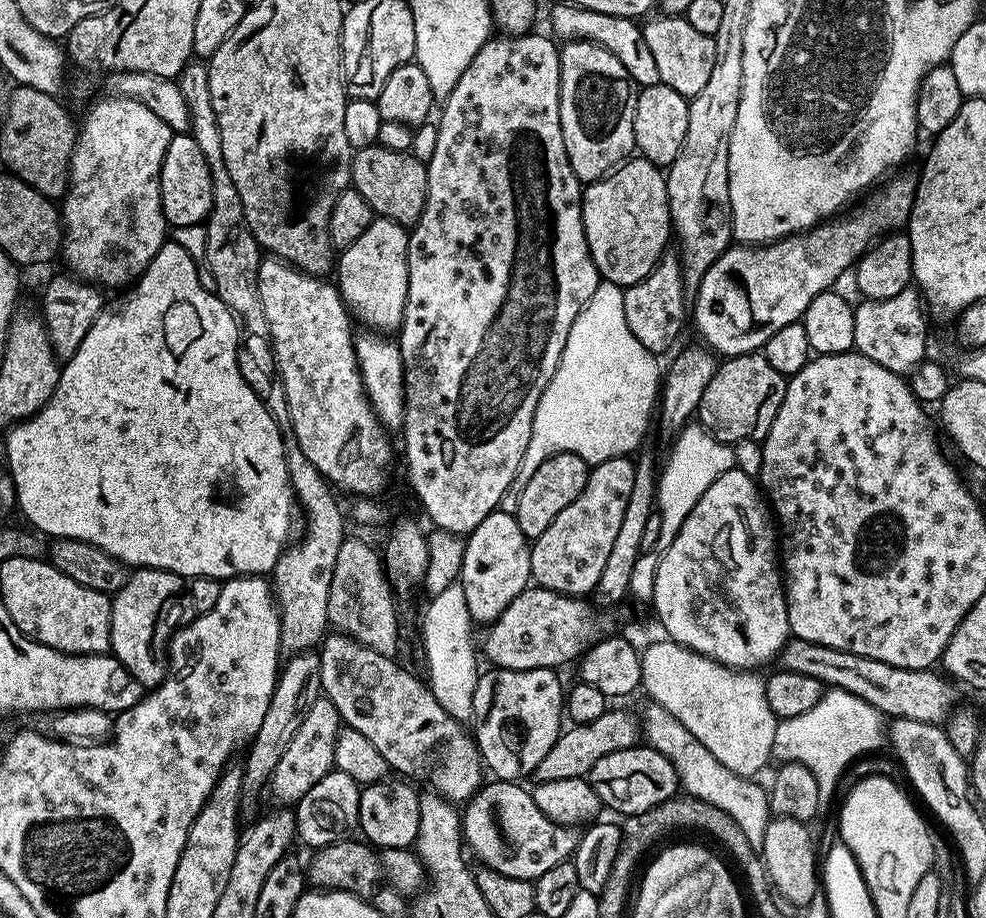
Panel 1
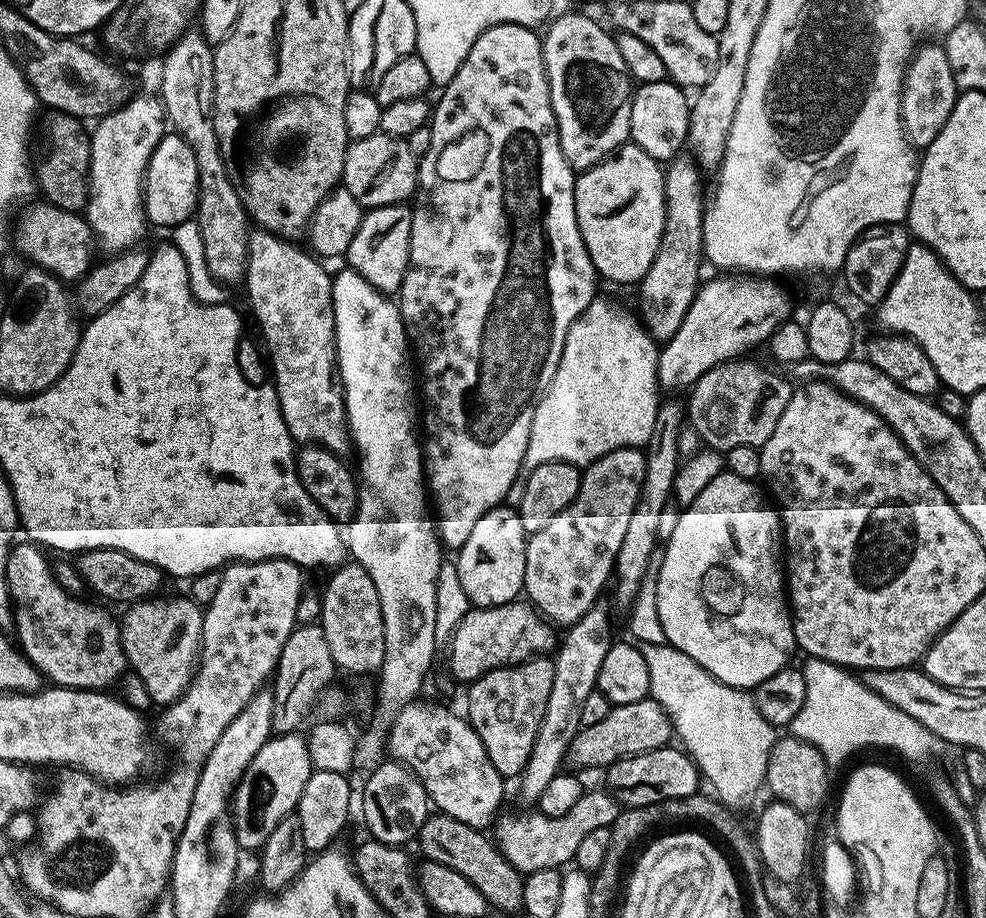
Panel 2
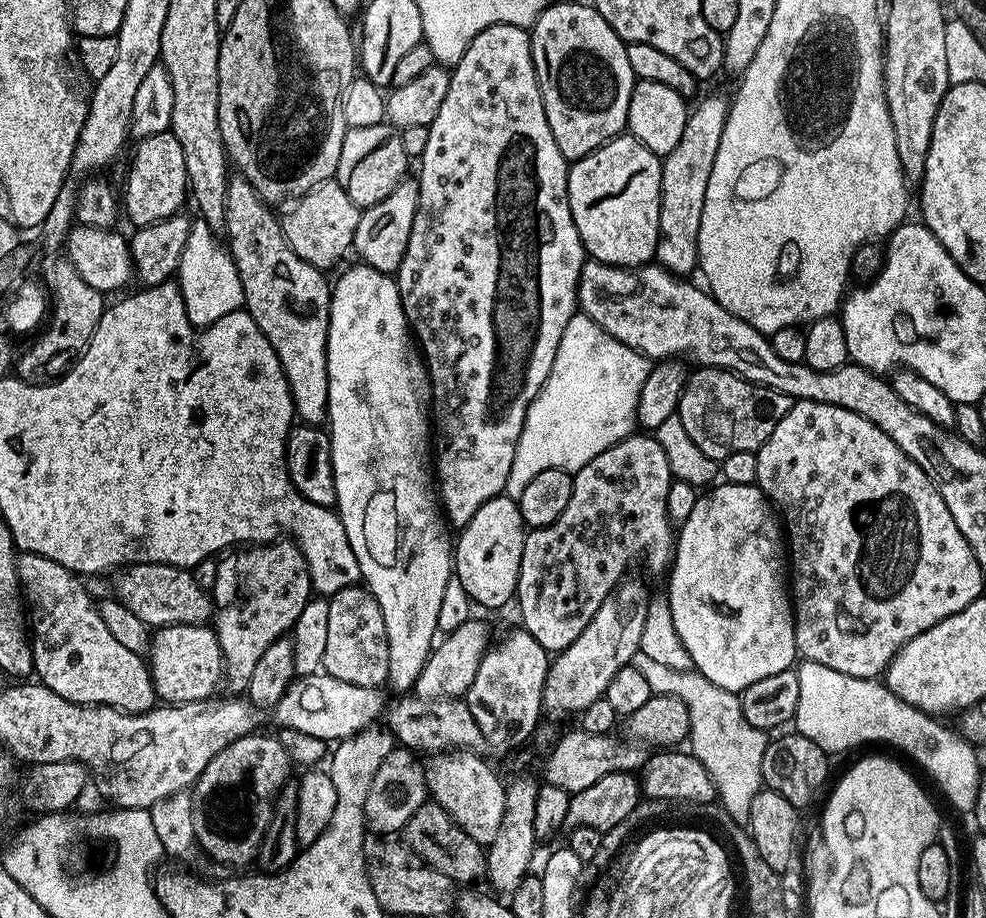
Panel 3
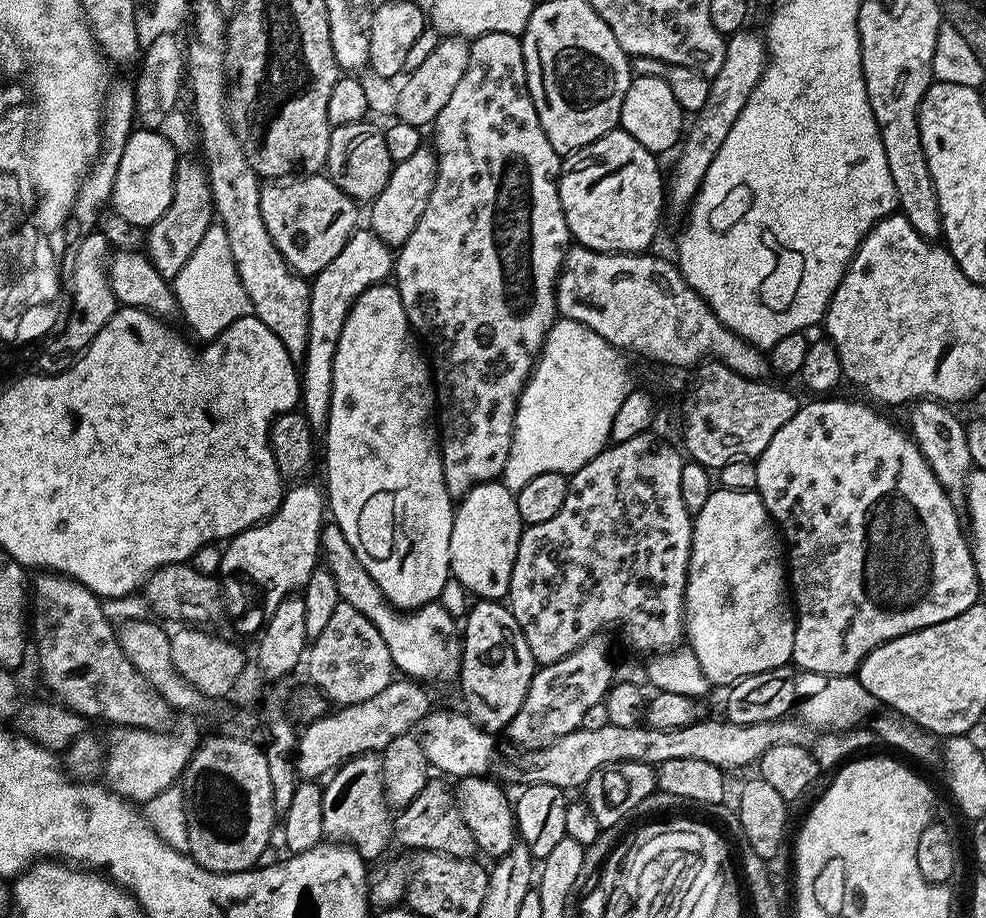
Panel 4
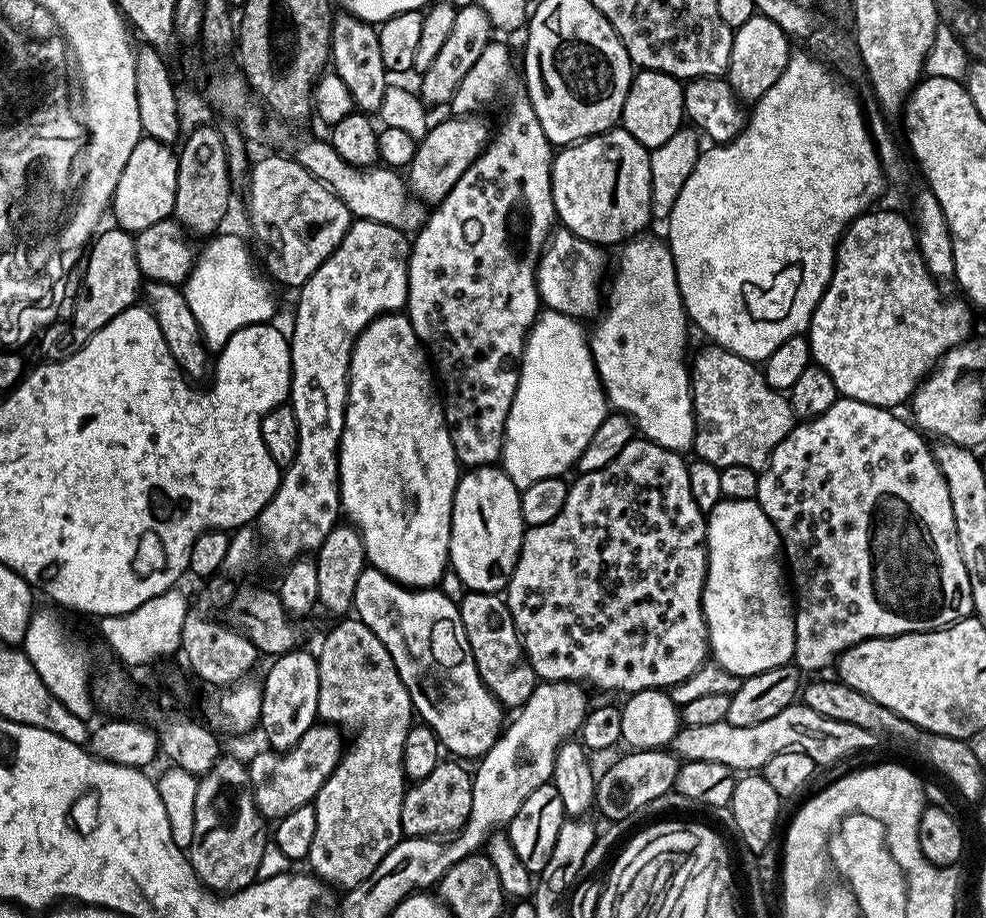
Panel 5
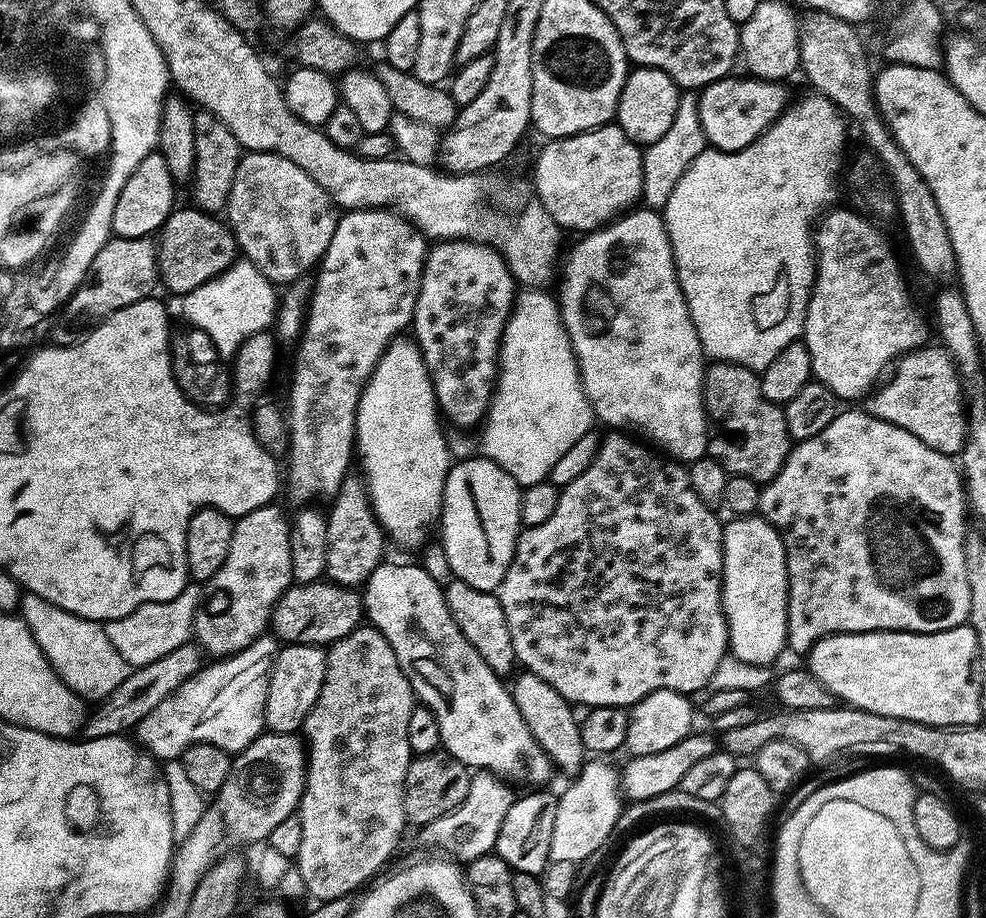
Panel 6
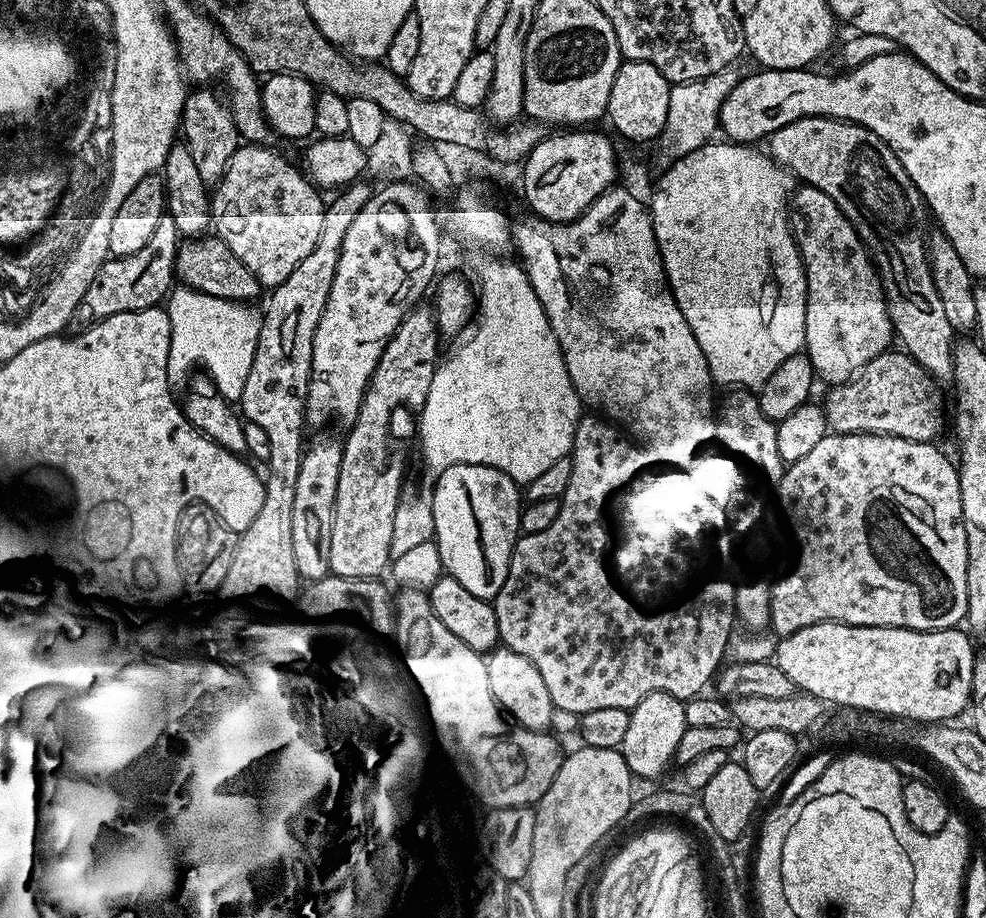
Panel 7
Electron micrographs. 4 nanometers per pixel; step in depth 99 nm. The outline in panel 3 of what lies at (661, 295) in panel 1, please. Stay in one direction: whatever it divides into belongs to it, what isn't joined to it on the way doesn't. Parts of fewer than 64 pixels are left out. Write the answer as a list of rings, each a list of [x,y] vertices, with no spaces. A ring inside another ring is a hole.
[[[708,96],[700,105],[693,107],[688,114],[688,121],[686,122],[686,130],[682,130],[682,142],[678,142],[678,146],[674,146],[674,150],[670,150],[668,156],[663,157],[660,169],[662,170],[662,186],[660,187],[660,217],[658,218],[658,226],[660,227],[660,241],[656,244],[656,255],[654,257],[655,263],[659,264],[661,268],[665,268],[667,272],[674,272],[677,276],[684,278],[689,274],[687,272],[695,273],[698,268],[698,261],[696,259],[696,238],[698,236],[698,226],[700,225],[700,218],[702,216],[702,202],[706,198],[706,182],[710,178],[710,170],[714,170],[714,158],[718,158],[718,142],[722,142],[722,130],[726,126],[726,118],[728,117],[728,110],[730,107],[729,97],[724,96]]]

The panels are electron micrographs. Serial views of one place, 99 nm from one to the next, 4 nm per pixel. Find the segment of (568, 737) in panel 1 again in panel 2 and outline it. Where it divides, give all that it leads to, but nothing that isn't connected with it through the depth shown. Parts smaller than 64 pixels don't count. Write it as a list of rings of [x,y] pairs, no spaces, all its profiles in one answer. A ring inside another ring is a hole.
[[[649,698],[617,704],[610,710],[610,714],[606,714],[606,718],[601,718],[594,726],[581,727],[574,742],[570,742],[566,760],[576,768],[606,770],[614,762],[624,760],[627,756],[669,747],[673,736],[672,720],[658,701]]]

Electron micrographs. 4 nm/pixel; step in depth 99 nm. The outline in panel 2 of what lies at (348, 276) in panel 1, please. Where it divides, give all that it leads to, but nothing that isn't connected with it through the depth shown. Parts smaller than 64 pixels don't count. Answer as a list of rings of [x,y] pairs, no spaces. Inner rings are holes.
[[[407,203],[367,209],[358,226],[358,234],[354,234],[354,242],[350,242],[348,247],[347,267],[362,274],[362,278],[366,278],[366,282],[370,282],[370,286],[379,292],[399,293],[410,258],[411,225],[412,210]]]

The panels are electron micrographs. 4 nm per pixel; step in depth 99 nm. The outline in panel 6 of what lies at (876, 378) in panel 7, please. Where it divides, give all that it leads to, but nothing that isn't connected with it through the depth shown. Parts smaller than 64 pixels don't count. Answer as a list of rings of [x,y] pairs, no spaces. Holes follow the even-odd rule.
[[[921,346],[912,352],[904,353],[891,369],[891,372],[893,371],[892,377],[888,381],[885,379],[871,393],[866,408],[873,416],[882,418],[894,426],[902,426],[902,430],[910,430],[910,434],[914,434],[914,438],[922,438],[922,442],[926,442],[926,446],[938,450],[943,456],[956,458],[963,453],[964,439],[968,437],[968,417],[962,406],[960,409],[960,404],[962,405],[962,377],[949,352],[944,351],[940,346],[928,347]]]

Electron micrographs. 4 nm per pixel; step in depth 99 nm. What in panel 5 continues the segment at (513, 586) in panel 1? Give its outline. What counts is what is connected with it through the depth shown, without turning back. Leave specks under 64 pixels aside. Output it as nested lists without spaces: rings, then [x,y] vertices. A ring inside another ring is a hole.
[[[500,466],[474,468],[461,475],[454,490],[448,559],[467,591],[500,594],[507,589],[526,531],[520,493]]]

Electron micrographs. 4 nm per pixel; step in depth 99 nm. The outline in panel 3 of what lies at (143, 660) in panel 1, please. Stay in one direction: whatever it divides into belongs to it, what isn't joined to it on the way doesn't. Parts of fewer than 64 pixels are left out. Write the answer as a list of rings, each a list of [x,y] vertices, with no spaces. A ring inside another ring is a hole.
[[[203,624],[157,627],[150,636],[146,663],[157,697],[168,706],[209,699],[224,676],[224,655],[218,638],[211,627]]]

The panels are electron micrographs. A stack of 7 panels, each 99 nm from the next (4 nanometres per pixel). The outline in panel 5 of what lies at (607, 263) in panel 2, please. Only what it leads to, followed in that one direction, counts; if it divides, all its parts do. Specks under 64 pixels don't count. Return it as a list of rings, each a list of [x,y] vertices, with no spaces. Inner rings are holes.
[[[620,126],[611,128],[600,136],[581,140],[579,144],[561,147],[552,158],[552,197],[557,221],[578,238],[601,246],[620,246],[641,235],[647,229],[644,227],[653,219],[649,153],[649,149],[643,148]]]

